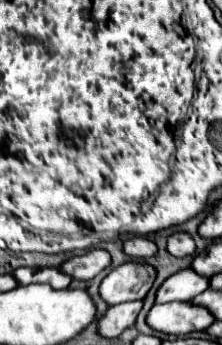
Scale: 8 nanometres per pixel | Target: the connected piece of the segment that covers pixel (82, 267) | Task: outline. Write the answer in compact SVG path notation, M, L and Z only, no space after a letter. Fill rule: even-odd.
M94 248L94 250L86 252L86 254L80 254L80 256L70 258L60 268L62 268L62 272L70 274L76 280L90 280L98 272L102 272L104 268L108 268L110 262L112 262L112 258L110 258L110 254L106 250Z

